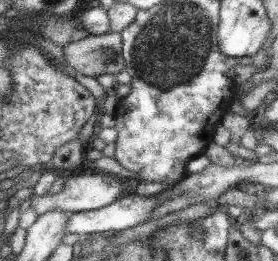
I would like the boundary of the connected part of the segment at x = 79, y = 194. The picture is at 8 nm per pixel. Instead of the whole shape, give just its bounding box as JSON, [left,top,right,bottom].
[30,171,125,215]

